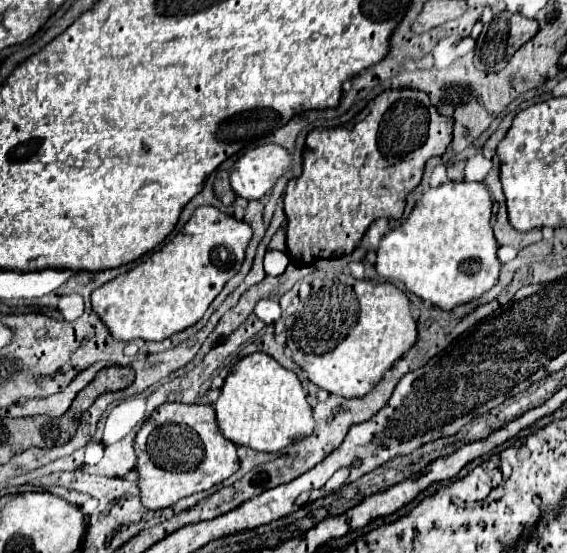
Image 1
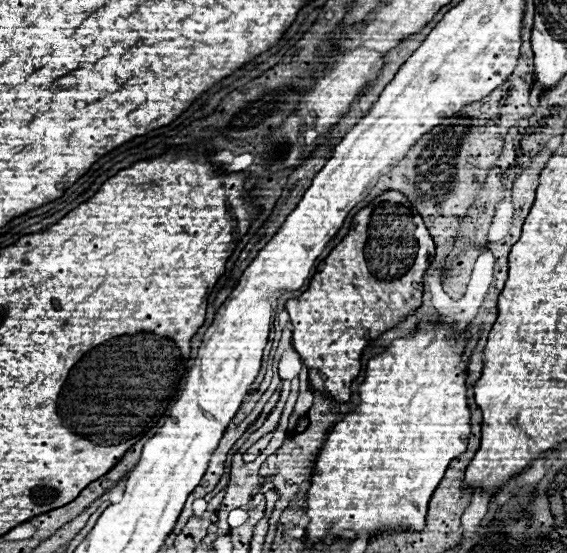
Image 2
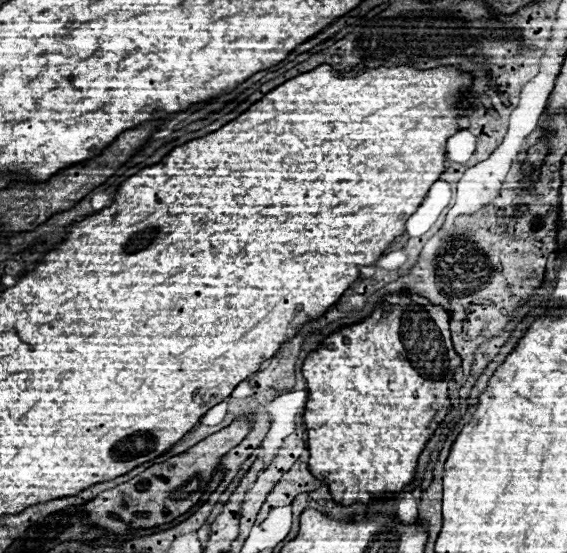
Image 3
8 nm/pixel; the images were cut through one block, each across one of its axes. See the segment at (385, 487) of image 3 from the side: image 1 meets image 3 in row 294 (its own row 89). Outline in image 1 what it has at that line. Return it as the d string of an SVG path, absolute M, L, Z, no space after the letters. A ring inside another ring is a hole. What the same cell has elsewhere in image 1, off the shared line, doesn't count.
M398 88L378 94L344 126L316 128L308 132L302 152L302 174L300 178L292 178L284 192L284 210L288 216L286 246L290 258L296 264L306 266L318 258L350 254L376 218L400 218L406 196L420 184L426 160L444 154L452 142L452 126L454 118L442 116L426 92L416 88Z

